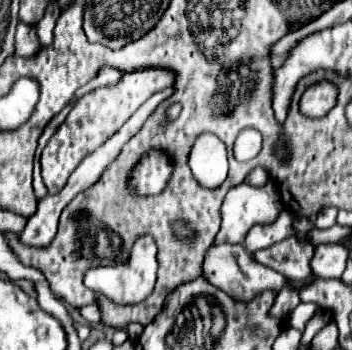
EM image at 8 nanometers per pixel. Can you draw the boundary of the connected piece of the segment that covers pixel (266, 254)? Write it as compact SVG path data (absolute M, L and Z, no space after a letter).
M287 237L253 255L259 263L277 269L287 279L305 279L309 275L309 261L313 259L313 245Z

